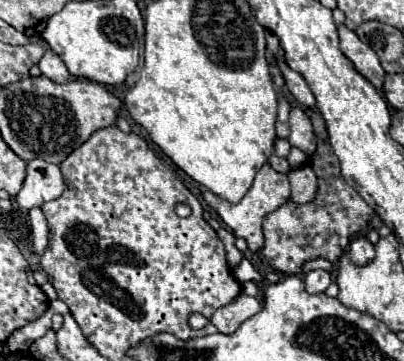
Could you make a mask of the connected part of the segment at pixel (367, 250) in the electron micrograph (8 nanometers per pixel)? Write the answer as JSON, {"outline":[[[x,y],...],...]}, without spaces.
{"outline":[[[359,236],[351,242],[349,256],[357,266],[365,266],[367,262],[371,262],[375,258],[375,246],[365,236]]]}

